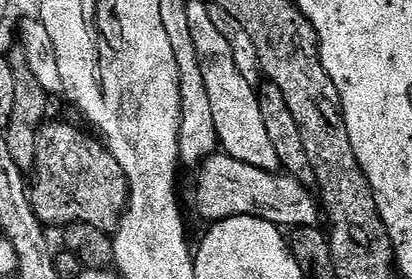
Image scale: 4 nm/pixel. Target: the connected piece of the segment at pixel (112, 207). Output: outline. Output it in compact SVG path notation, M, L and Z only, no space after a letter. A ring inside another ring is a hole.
M44 123L35 137L39 177L36 178L35 184L33 180L30 185L29 195L39 223L44 226L50 226L50 224L59 224L58 226L73 223L88 224L104 230L117 228L119 217L123 215L127 207L129 195L127 175L121 170L117 158L113 158L111 152L94 135L91 135L92 137L86 136L81 129L74 128L71 124L51 123Z

